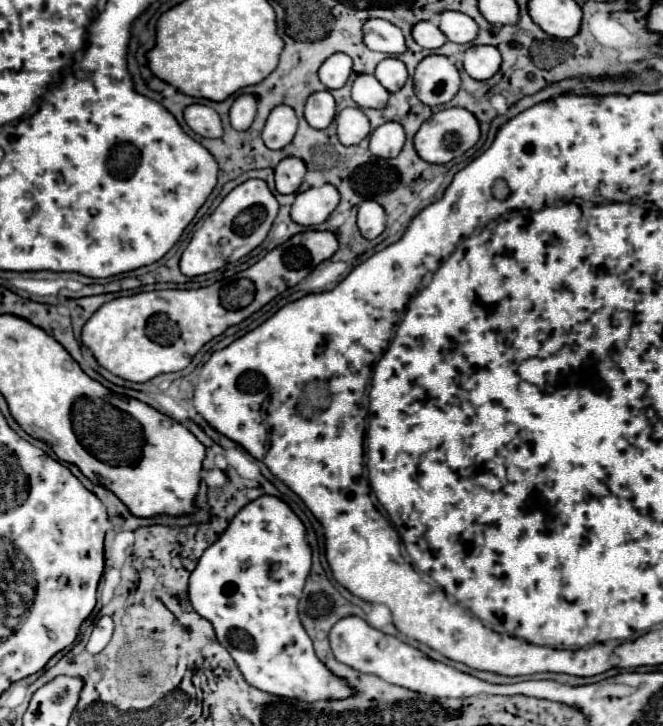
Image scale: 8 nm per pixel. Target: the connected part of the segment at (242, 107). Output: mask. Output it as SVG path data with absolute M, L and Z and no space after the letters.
M242 94L234 100L230 108L230 124L234 130L248 130L256 116L256 98L252 94Z

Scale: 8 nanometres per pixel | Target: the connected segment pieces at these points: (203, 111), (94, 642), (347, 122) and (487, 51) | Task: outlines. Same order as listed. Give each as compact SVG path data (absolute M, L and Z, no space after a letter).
M190 104L184 110L184 120L202 138L220 138L222 136L220 116L204 104Z
M102 616L102 618L96 622L96 626L94 626L94 632L92 632L90 640L88 640L86 650L88 650L88 652L100 652L100 650L104 650L104 646L106 646L106 644L110 642L110 638L112 638L112 630L114 630L112 618L110 618L110 616Z
M344 108L336 114L336 126L338 126L338 140L344 146L360 144L370 134L370 122L362 108Z
M470 46L464 52L464 70L474 80L488 80L500 68L500 52L494 46Z

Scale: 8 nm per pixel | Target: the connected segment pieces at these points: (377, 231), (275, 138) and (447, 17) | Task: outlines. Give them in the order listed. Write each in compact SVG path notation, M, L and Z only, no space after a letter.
M362 202L358 208L358 228L364 238L372 240L382 234L386 224L384 208L378 202Z
M276 106L270 112L268 122L262 130L262 140L268 148L280 150L286 144L290 144L290 140L296 134L296 128L298 128L298 118L294 110L290 106Z
M446 10L444 14L440 14L438 28L450 42L458 42L458 44L468 44L478 34L478 26L470 16L462 12L452 12L452 10Z

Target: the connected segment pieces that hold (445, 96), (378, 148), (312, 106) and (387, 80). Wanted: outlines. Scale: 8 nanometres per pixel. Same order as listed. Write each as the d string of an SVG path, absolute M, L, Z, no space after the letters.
M426 56L414 72L414 92L420 102L438 106L454 98L460 88L458 68L446 56Z
M386 122L370 134L370 150L378 158L394 158L404 146L404 128L398 122Z
M322 90L322 92L316 92L316 94L308 96L304 116L306 116L306 122L312 128L322 130L322 128L330 126L330 122L334 120L334 114L336 114L334 98L328 90Z
M388 56L376 66L374 76L388 92L396 92L404 86L404 82L408 78L408 72L406 72L406 66L404 66L402 60L398 60L394 56Z

